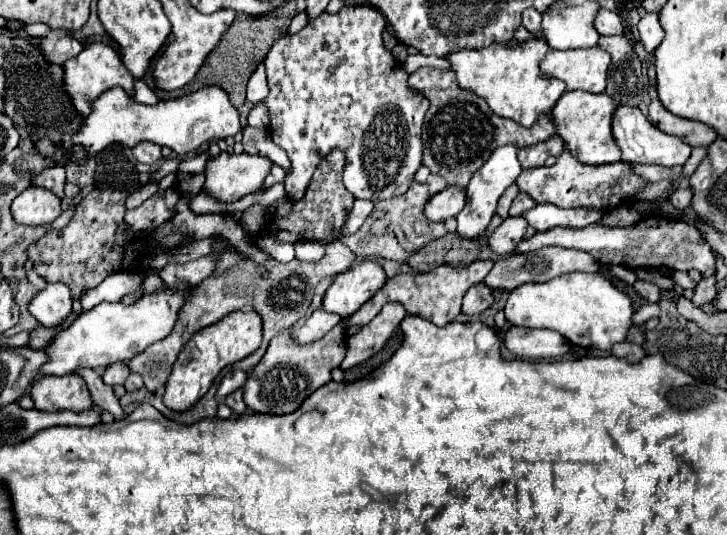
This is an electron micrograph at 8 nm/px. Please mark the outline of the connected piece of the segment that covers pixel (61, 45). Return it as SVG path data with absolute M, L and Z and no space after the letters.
M51 30L47 36L43 36L33 44L39 46L41 52L47 56L47 60L55 64L65 64L69 58L77 56L83 50L81 42L71 38L67 30Z

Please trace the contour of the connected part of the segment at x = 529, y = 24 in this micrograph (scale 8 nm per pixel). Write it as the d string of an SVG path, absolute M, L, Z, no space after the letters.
M529 8L529 10L525 10L523 12L523 26L529 30L529 32L533 32L535 36L543 36L543 32L541 32L541 14L537 12L537 10L533 10L533 8Z

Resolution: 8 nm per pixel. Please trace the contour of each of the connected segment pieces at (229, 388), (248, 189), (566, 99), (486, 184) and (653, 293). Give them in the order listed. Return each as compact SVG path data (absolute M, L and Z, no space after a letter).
M231 370L231 372L227 372L225 378L223 378L223 382L221 382L221 386L219 386L219 390L217 390L217 394L215 394L215 400L223 402L225 396L229 396L231 392L243 388L245 380L247 380L247 372L243 372L243 370Z
M221 152L219 156L207 160L207 180L203 192L215 196L221 202L241 200L243 196L257 192L263 186L271 166L273 162L267 156Z
M565 92L561 100L557 100L551 116L557 126L557 136L563 138L567 150L577 156L577 160L585 164L611 164L621 160L621 148L611 134L611 120L613 112L619 108L617 100L603 94L589 94L589 92Z
M501 146L497 148L489 160L473 174L469 186L467 186L467 204L465 208L457 214L457 234L463 238L477 238L481 234L485 234L485 228L489 226L495 210L497 210L497 202L501 198L501 194L515 184L517 176L521 174L521 164L517 160L517 148L515 146Z
M637 280L633 284L633 288L647 300L647 302L659 302L659 288L651 282L643 282L643 280Z

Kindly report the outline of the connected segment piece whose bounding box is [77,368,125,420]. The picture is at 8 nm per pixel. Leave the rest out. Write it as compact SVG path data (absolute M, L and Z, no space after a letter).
M79 368L77 374L81 374L81 376L85 378L85 382L87 382L87 386L89 386L89 392L91 392L91 396L93 396L93 402L95 402L99 408L111 412L111 414L115 416L115 420L121 420L121 418L125 416L125 414L123 414L123 408L121 408L121 404L119 404L119 398L113 394L113 388L107 386L107 384L101 380L101 376L97 376L97 374L95 374L93 370L89 370L89 368Z

